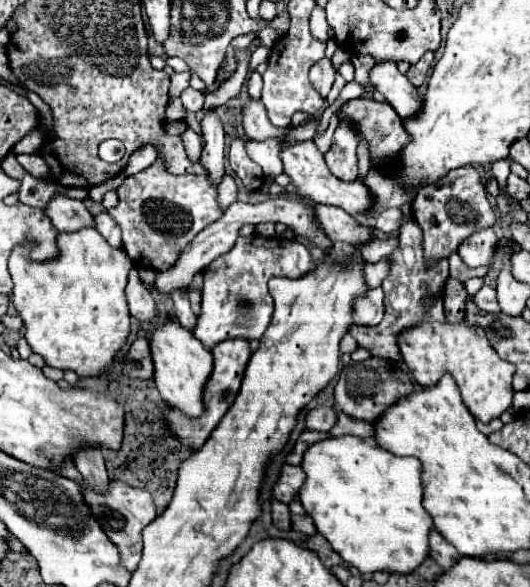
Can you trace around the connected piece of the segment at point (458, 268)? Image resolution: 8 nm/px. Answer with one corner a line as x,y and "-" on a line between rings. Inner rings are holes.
454,253
454,255
450,255
450,277
454,277
454,279
458,279
460,283
466,283
468,279
472,279
472,277
484,277
484,269
470,269
462,259
460,259
460,255
458,253

